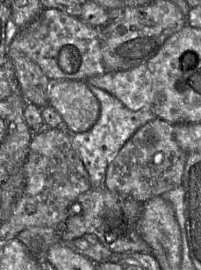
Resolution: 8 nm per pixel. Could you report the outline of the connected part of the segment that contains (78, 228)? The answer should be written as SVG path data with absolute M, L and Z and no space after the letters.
M104 186L93 187L79 195L76 201L71 204L67 218L57 227L57 230L64 243L71 243L85 234L94 234L114 254L150 253L150 246L137 231L137 222L142 209L143 203L130 197L109 191Z

